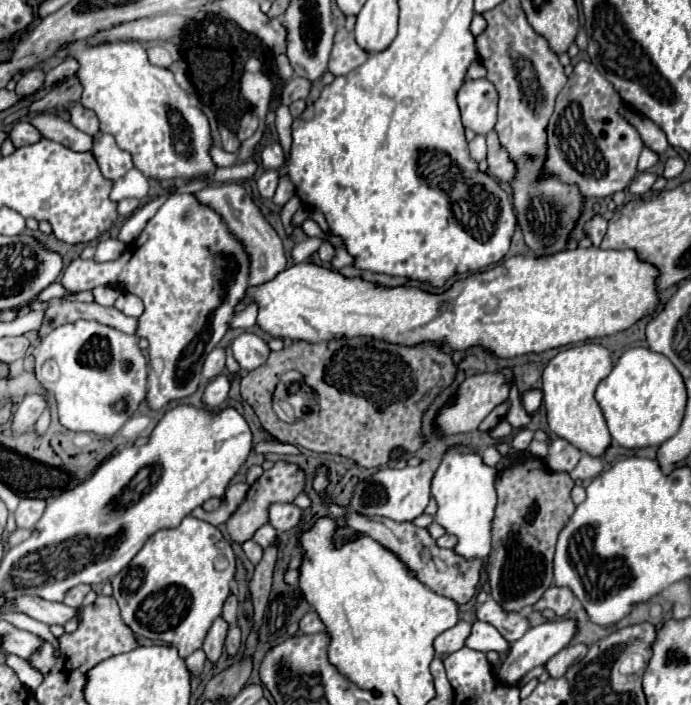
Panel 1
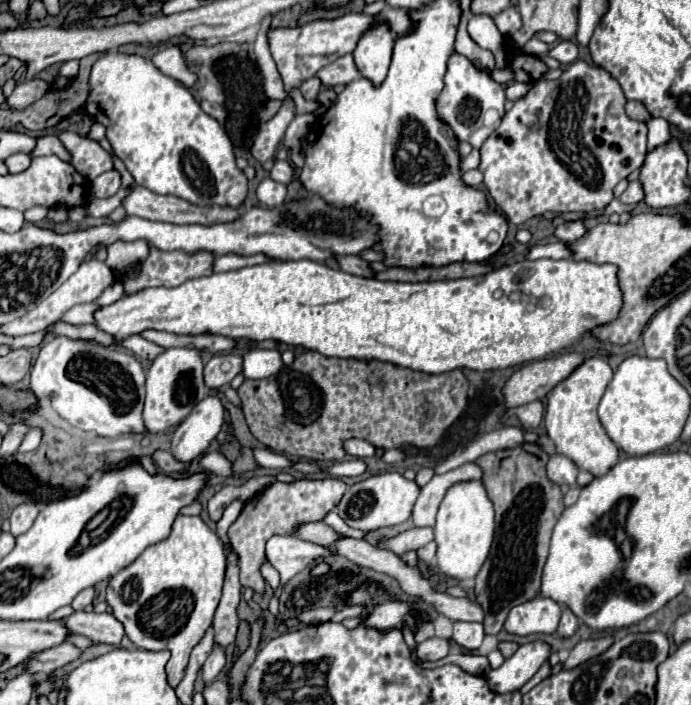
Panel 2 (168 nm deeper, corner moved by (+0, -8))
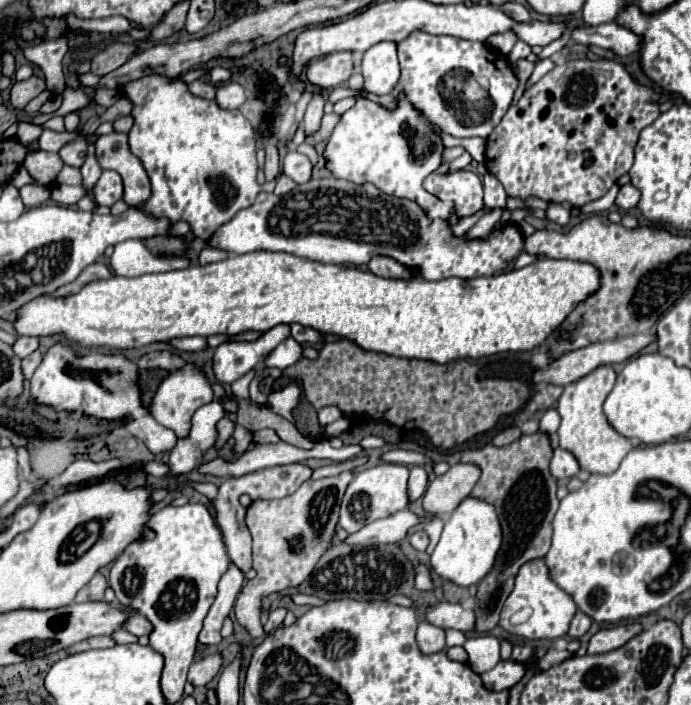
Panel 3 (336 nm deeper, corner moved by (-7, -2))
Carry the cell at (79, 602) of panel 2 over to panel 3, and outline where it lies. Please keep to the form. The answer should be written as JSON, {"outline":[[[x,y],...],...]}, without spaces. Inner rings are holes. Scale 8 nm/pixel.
{"outline":[[[97,572],[89,584],[85,588],[79,590],[79,594],[75,596],[75,602],[87,602],[87,600],[103,600],[103,594],[105,594],[105,588],[107,588],[107,580],[101,572]]]}

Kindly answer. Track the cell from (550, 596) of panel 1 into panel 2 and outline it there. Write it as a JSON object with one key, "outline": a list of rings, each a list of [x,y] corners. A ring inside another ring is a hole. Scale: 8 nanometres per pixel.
{"outline":[[[562,606],[562,618],[560,618],[560,624],[558,624],[558,634],[560,636],[572,636],[578,628],[578,618],[572,614],[570,608]]]}

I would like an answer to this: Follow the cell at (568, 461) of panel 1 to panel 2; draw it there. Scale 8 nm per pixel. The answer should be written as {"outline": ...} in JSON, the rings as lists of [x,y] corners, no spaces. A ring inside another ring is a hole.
{"outline":[[[562,454],[550,456],[550,462],[548,462],[548,478],[552,482],[576,486],[576,476],[578,476],[578,466],[570,458],[566,458]]]}

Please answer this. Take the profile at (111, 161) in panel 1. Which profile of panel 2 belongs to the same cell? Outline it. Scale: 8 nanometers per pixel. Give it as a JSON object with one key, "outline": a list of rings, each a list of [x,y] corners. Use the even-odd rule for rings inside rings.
{"outline":[[[108,170],[92,182],[92,194],[96,198],[108,198],[108,196],[116,194],[118,188],[120,188],[120,172],[118,170]]]}

